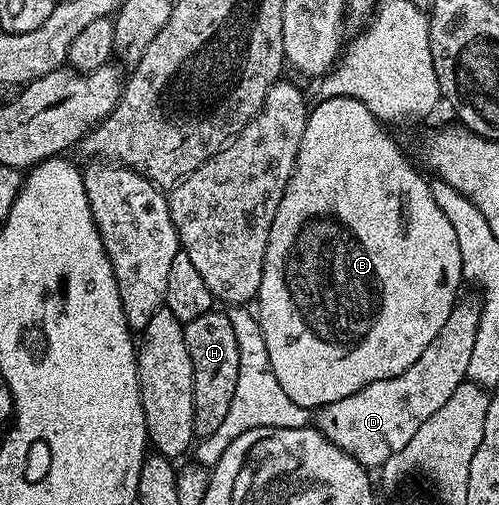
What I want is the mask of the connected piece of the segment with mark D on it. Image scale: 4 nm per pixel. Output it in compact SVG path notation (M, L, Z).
M464 298L454 302L451 316L447 316L447 324L439 328L439 336L435 336L435 340L431 340L431 344L423 348L423 356L419 356L419 360L415 360L415 364L411 364L407 372L399 372L399 376L391 376L387 380L375 380L375 384L367 384L367 388L351 396L343 396L343 400L335 400L320 407L315 414L316 429L320 430L323 436L327 436L331 444L343 448L347 456L351 456L366 468L381 468L391 456L402 451L410 443L415 432L422 427L423 422L429 416L434 416L450 399L455 388L466 381L471 364L471 351L475 348L475 336L481 319L482 299Z

